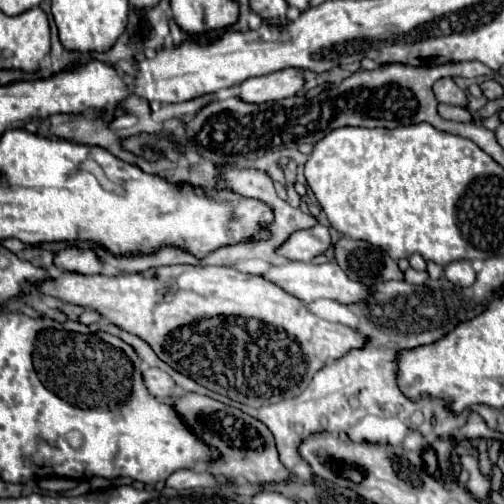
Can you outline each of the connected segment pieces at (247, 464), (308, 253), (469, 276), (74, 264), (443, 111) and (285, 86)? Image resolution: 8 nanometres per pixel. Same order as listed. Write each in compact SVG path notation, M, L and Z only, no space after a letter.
M196 393L172 397L170 403L176 407L176 411L182 415L186 425L200 439L204 439L208 445L220 449L220 459L208 463L210 473L224 475L230 479L244 477L250 483L280 483L290 477L290 471L280 463L274 437L262 421L250 417L248 413L244 413L236 407L224 405L220 401L214 401L210 397L196 395Z
M314 225L312 229L300 229L284 241L276 251L278 255L294 261L312 261L316 255L330 249L330 233L324 225Z
M452 261L452 263L448 263L448 267L444 267L444 277L448 281L452 281L454 285L468 287L476 279L476 273L468 261Z
M66 247L56 253L54 263L62 271L76 271L82 275L98 275L102 271L102 261L92 249Z
M438 105L438 113L440 113L444 119L450 119L450 121L460 121L460 123L470 123L470 121L472 121L470 111L468 111L468 109L464 109L464 107Z
M282 69L262 77L250 77L240 87L240 99L248 103L278 101L296 95L304 87L302 69Z

